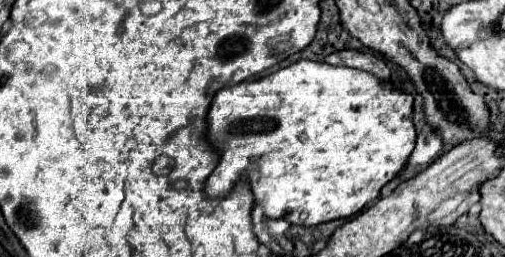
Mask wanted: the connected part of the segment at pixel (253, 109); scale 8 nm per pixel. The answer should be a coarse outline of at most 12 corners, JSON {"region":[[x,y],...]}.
{"region":[[298,60],[218,90],[208,198],[354,216],[416,144],[412,96]]}

